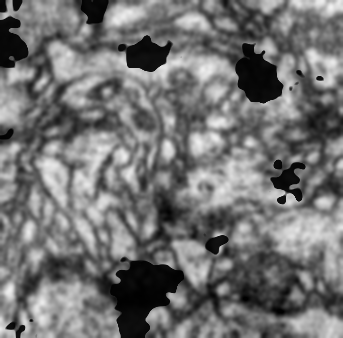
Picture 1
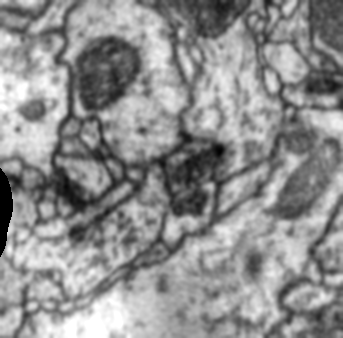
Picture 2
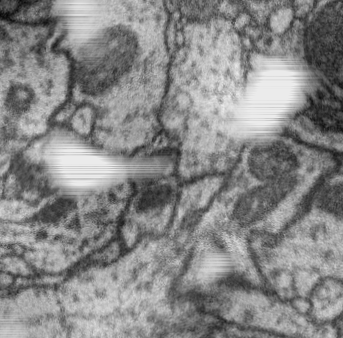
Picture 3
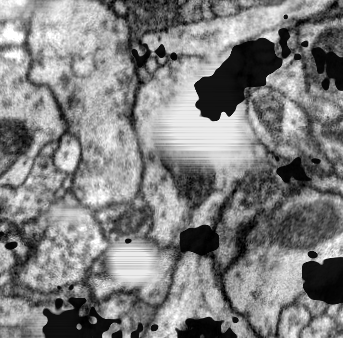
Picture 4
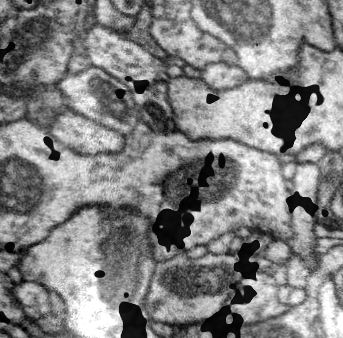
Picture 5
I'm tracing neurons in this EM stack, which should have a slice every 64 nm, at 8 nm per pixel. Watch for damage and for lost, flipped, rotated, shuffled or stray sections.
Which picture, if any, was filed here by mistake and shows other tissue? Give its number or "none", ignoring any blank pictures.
1

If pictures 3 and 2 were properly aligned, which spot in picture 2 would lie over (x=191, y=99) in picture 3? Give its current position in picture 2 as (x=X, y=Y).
(x=219, y=114)

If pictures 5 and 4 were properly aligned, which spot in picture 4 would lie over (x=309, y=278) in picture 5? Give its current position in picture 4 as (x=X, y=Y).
(x=256, y=33)

